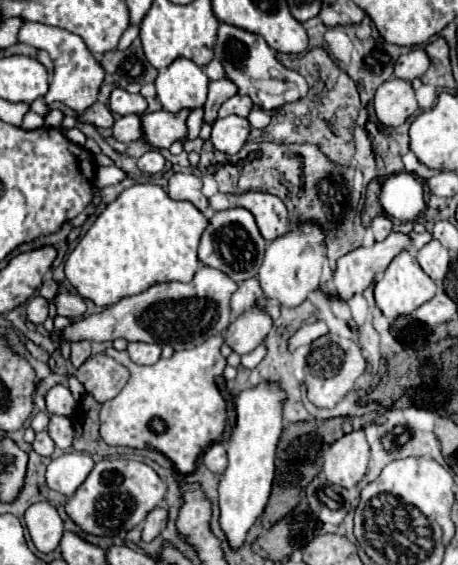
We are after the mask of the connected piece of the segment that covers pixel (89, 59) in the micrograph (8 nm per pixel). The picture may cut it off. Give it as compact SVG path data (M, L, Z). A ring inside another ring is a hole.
M24 22L20 32L18 32L18 42L46 50L50 54L50 58L54 60L54 74L52 74L50 90L44 96L46 104L52 104L58 100L76 112L84 112L94 102L98 102L98 90L100 90L102 80L104 80L104 68L90 54L90 50L86 48L86 44L82 42L80 36L70 34L66 30L60 30L60 28L44 26L38 22Z

